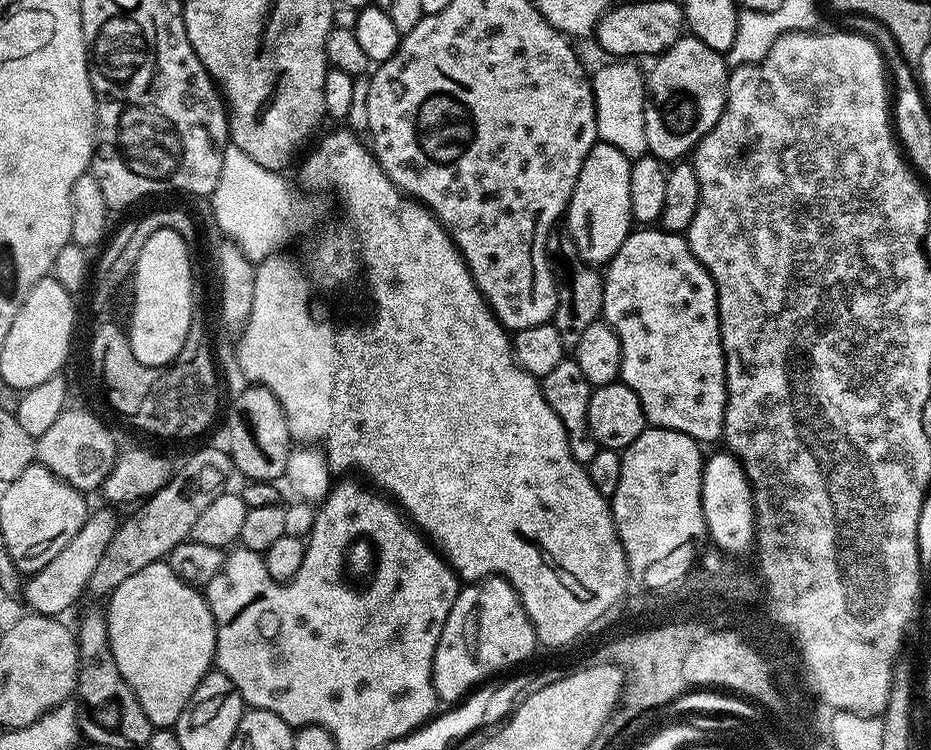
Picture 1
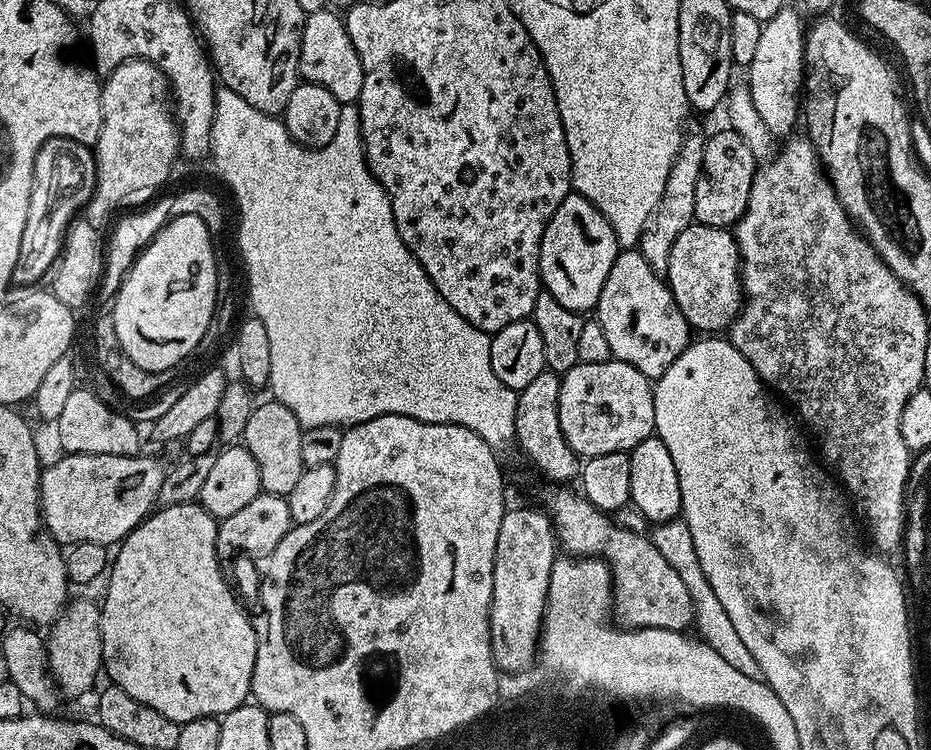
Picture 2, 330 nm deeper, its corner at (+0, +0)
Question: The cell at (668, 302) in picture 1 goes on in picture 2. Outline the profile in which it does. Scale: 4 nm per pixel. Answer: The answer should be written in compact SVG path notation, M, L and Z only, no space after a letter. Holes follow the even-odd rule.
M638 250L617 251L614 266L610 266L610 274L606 274L606 286L602 286L602 294L596 303L594 319L605 332L613 357L634 366L634 370L653 382L666 374L670 362L674 362L674 358L678 358L678 354L682 354L690 343L688 323L674 302L674 294L669 290L665 277L654 271Z

